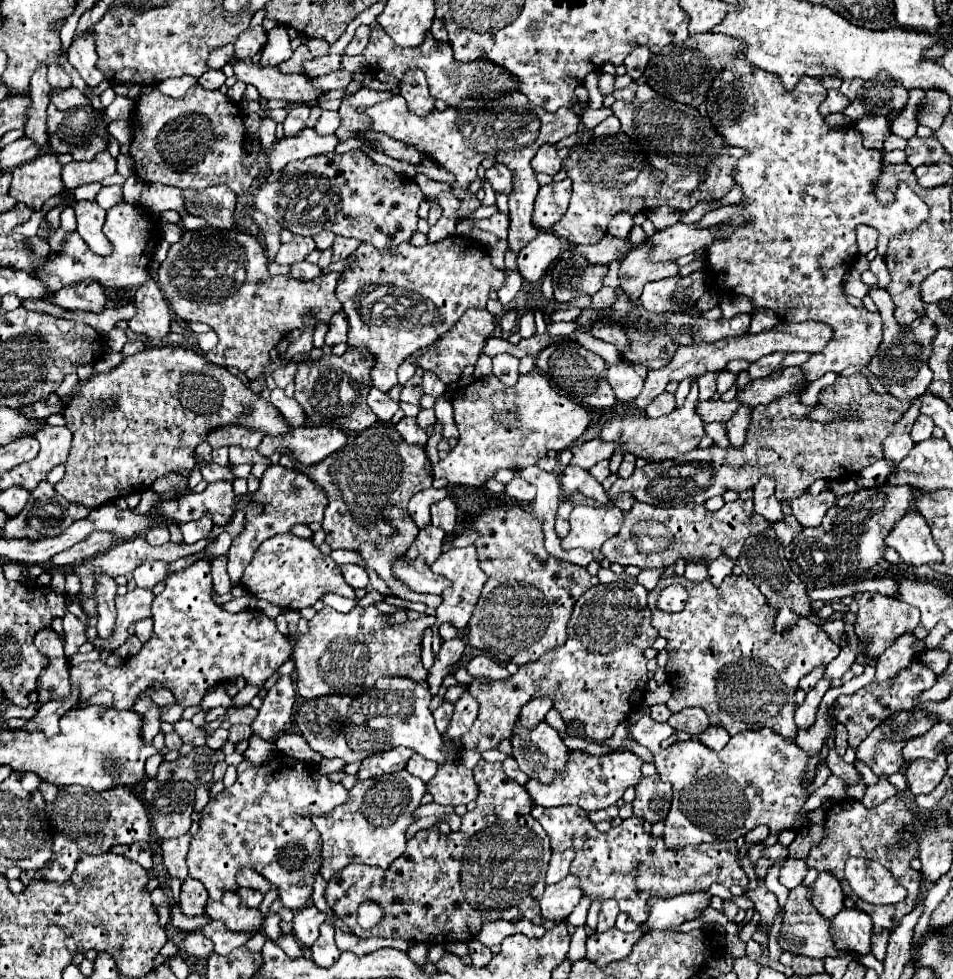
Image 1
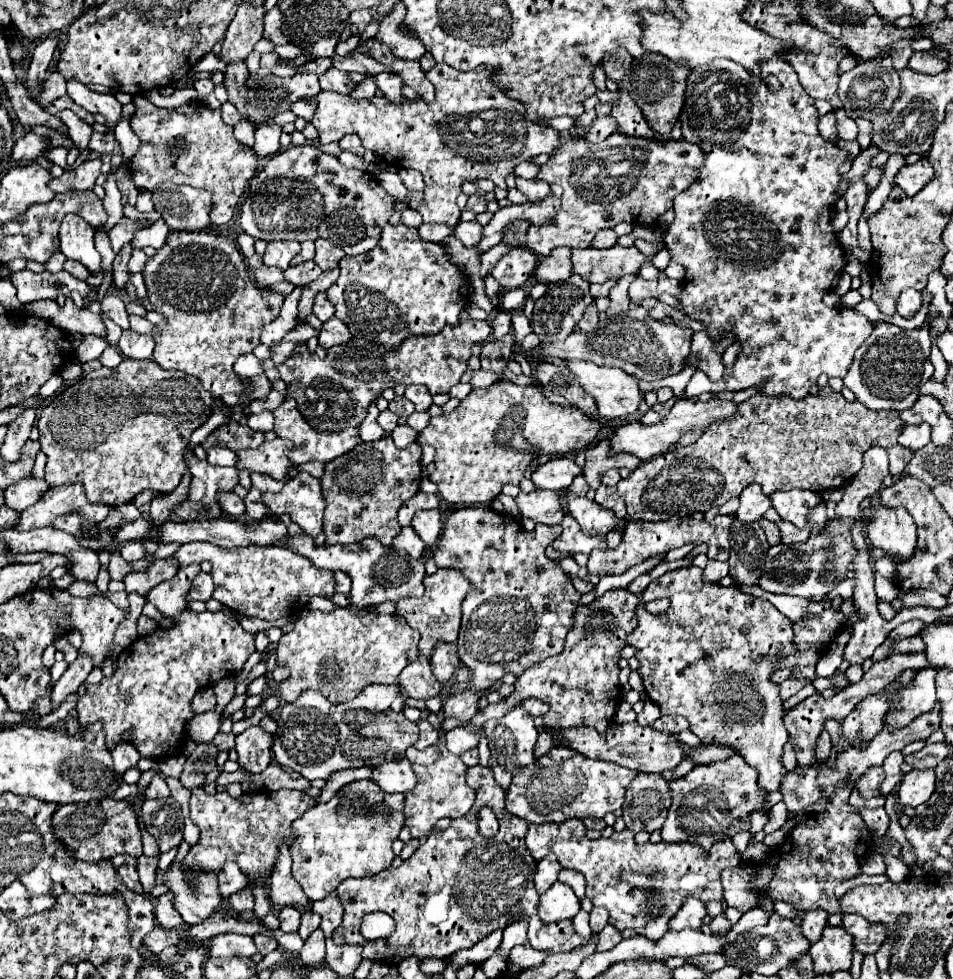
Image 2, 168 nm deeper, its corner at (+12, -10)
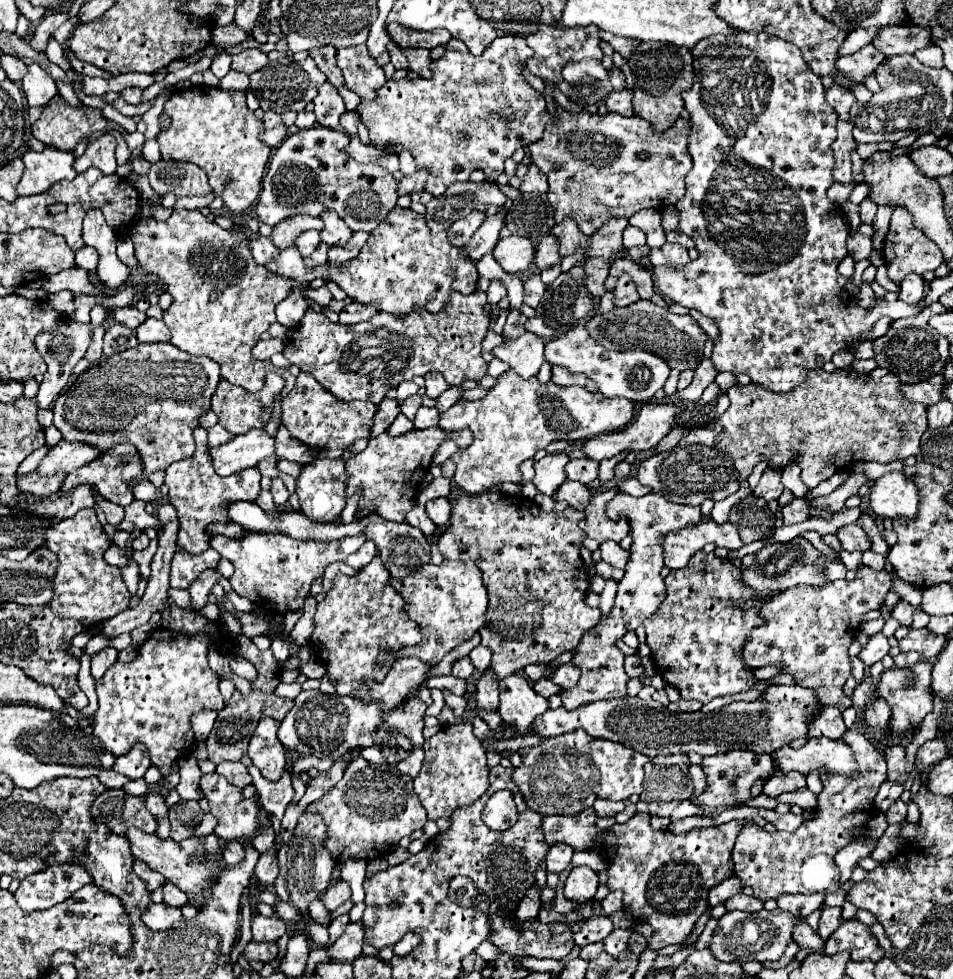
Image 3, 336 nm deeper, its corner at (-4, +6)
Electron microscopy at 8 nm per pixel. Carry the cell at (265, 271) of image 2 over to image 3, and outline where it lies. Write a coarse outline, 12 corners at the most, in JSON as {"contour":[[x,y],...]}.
{"contour":[[248,238],[256,264],[266,264],[278,252],[270,238]]}

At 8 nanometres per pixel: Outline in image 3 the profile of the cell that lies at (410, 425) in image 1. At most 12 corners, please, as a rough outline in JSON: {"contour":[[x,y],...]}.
{"contour":[[422,406],[416,414],[416,428],[438,426],[440,412]]}

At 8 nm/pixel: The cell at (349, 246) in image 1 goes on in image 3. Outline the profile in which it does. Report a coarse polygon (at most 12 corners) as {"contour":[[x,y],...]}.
{"contour":[[322,212],[322,242],[334,246],[350,240],[352,230],[336,216]]}

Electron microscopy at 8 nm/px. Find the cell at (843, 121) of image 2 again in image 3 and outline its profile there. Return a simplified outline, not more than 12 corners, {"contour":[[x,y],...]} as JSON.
{"contour":[[838,84],[826,90],[826,100],[838,114],[848,120],[854,94]]}

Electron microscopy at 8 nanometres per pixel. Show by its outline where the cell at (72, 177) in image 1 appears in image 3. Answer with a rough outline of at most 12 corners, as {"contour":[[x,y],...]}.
{"contour":[[112,134],[92,140],[76,158],[74,170],[90,166],[104,174],[116,172]]}

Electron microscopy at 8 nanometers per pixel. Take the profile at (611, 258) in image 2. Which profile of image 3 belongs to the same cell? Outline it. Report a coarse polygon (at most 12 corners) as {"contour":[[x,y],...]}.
{"contour":[[564,218],[550,234],[560,240],[560,256],[570,256],[580,246],[586,258],[590,238],[574,220]]}

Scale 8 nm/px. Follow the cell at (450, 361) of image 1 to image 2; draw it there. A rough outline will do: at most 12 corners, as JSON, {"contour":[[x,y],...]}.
{"contour":[[466,312],[396,350],[364,338],[278,364],[320,432],[358,428],[384,388],[448,394],[492,328]]}

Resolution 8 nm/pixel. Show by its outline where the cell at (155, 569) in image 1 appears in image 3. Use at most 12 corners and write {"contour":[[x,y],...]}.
{"contour":[[207,431],[166,470],[178,546],[200,554],[228,504],[260,496],[258,468],[213,469]]}

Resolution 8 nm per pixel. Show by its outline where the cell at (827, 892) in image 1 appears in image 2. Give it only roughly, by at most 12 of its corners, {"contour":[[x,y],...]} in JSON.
{"contour":[[822,908],[804,912],[802,934],[810,942],[820,940],[828,922]]}

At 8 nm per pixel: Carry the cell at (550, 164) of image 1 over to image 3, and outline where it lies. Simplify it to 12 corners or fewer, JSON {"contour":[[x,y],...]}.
{"contour":[[532,162],[518,190],[548,192],[548,178]]}

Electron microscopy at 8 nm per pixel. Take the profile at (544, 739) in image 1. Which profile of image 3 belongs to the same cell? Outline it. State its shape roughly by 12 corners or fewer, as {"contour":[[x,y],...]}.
{"contour":[[520,674],[500,680],[504,724],[526,734],[548,710]]}

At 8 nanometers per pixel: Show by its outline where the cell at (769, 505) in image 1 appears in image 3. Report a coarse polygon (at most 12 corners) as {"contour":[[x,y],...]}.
{"contour":[[766,468],[756,496],[764,500],[778,500],[784,486],[780,470]]}

